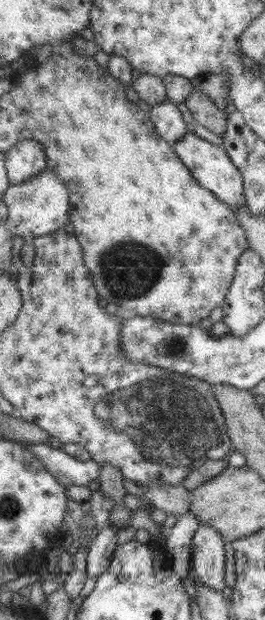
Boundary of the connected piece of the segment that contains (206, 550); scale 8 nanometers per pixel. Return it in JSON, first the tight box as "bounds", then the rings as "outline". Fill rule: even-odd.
{"bounds":[190,525,224,592],"outline":[[[199,525],[190,547],[190,574],[207,587],[221,592],[223,584],[224,542],[208,525]]]}

